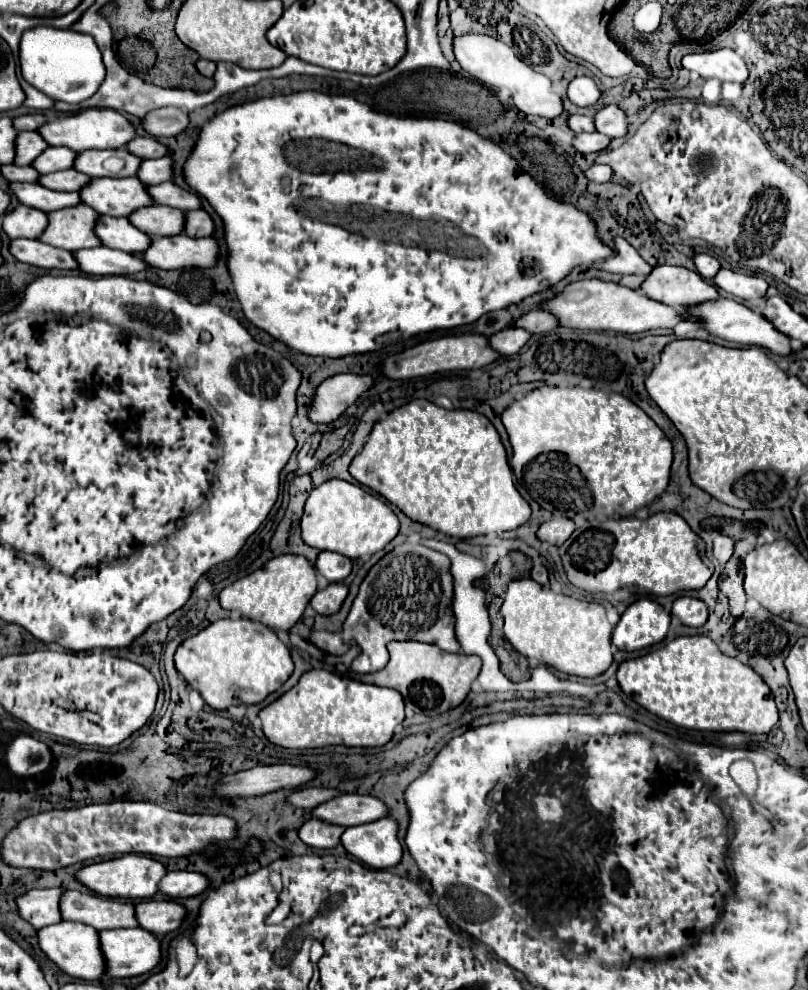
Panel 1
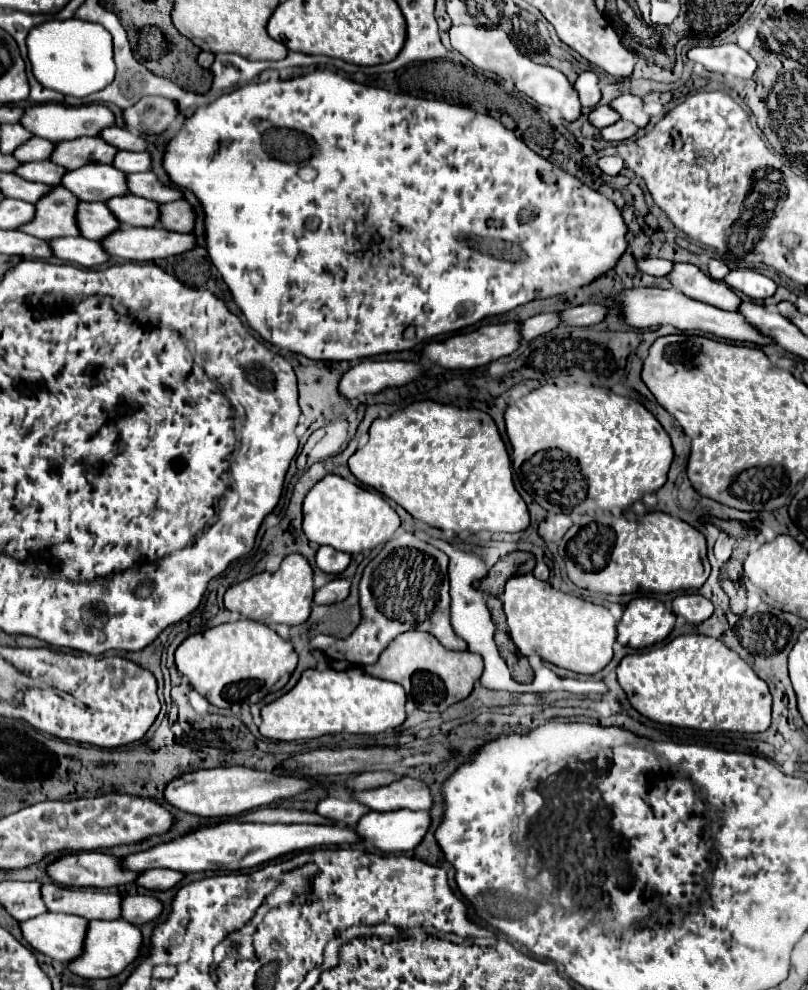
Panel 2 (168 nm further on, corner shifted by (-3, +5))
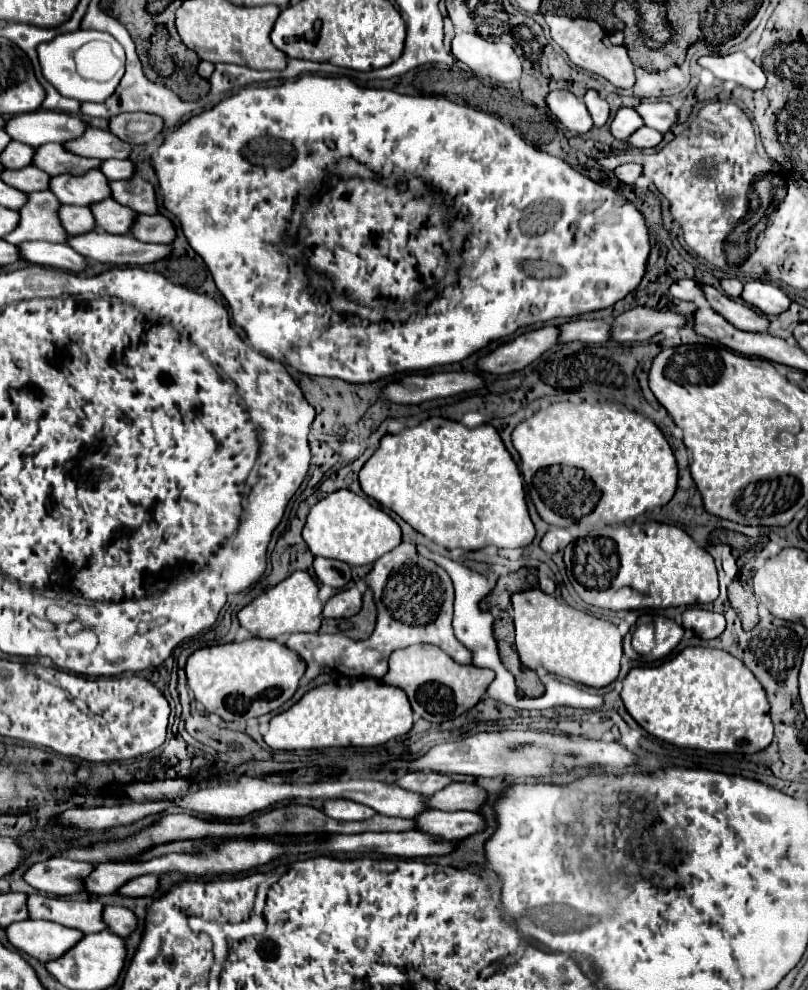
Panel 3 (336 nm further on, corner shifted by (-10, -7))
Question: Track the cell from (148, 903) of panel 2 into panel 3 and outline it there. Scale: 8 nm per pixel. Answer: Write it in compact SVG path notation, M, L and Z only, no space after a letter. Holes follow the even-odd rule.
M106 906L106 924L114 934L128 938L138 926L138 918L124 906Z

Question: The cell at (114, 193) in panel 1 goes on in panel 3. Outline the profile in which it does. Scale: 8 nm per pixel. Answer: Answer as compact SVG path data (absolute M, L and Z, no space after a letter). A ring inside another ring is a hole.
M90 170L82 178L70 178L70 174L50 180L50 190L62 204L72 206L92 206L112 196L110 182L100 170Z

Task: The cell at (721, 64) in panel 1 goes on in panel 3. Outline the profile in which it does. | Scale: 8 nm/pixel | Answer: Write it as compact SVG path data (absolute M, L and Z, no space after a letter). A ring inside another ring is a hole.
M734 52L728 56L704 56L698 60L702 68L708 68L720 80L732 80L750 90L762 90L766 84L766 74L756 66L744 52Z

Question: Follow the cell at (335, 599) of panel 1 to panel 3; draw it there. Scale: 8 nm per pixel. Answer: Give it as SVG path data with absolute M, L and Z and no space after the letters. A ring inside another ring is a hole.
M348 588L334 594L322 610L324 618L350 618L362 608L362 594L358 588Z

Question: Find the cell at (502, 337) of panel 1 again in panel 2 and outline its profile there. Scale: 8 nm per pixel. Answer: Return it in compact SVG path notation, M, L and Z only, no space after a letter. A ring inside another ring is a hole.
M547 312L547 314L537 314L533 318L527 318L525 322L521 322L521 336L523 340L533 340L541 334L551 332L553 328L557 328L561 324L561 316L559 312Z

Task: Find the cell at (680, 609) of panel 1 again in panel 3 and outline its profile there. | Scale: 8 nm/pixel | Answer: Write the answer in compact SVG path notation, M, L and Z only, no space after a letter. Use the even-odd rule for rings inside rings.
M688 608L682 614L682 626L692 630L698 638L710 640L718 638L726 628L726 620L718 612L710 612L704 608Z

